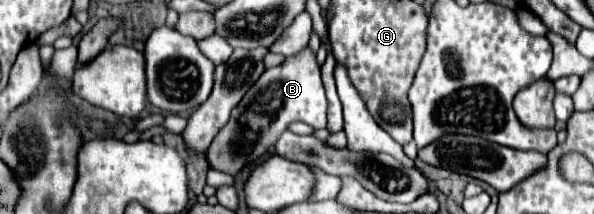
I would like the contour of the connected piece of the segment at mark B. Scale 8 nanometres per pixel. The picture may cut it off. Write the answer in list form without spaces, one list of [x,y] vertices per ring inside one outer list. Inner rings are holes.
[[[309,48],[263,72],[263,76],[247,90],[243,100],[233,108],[229,122],[217,132],[205,150],[205,160],[213,170],[237,176],[245,164],[259,164],[265,160],[269,148],[275,146],[277,136],[281,136],[281,132],[285,132],[295,120],[303,120],[315,128],[327,126],[327,96],[321,82],[321,68]],[[311,120],[319,120],[319,124]]]

